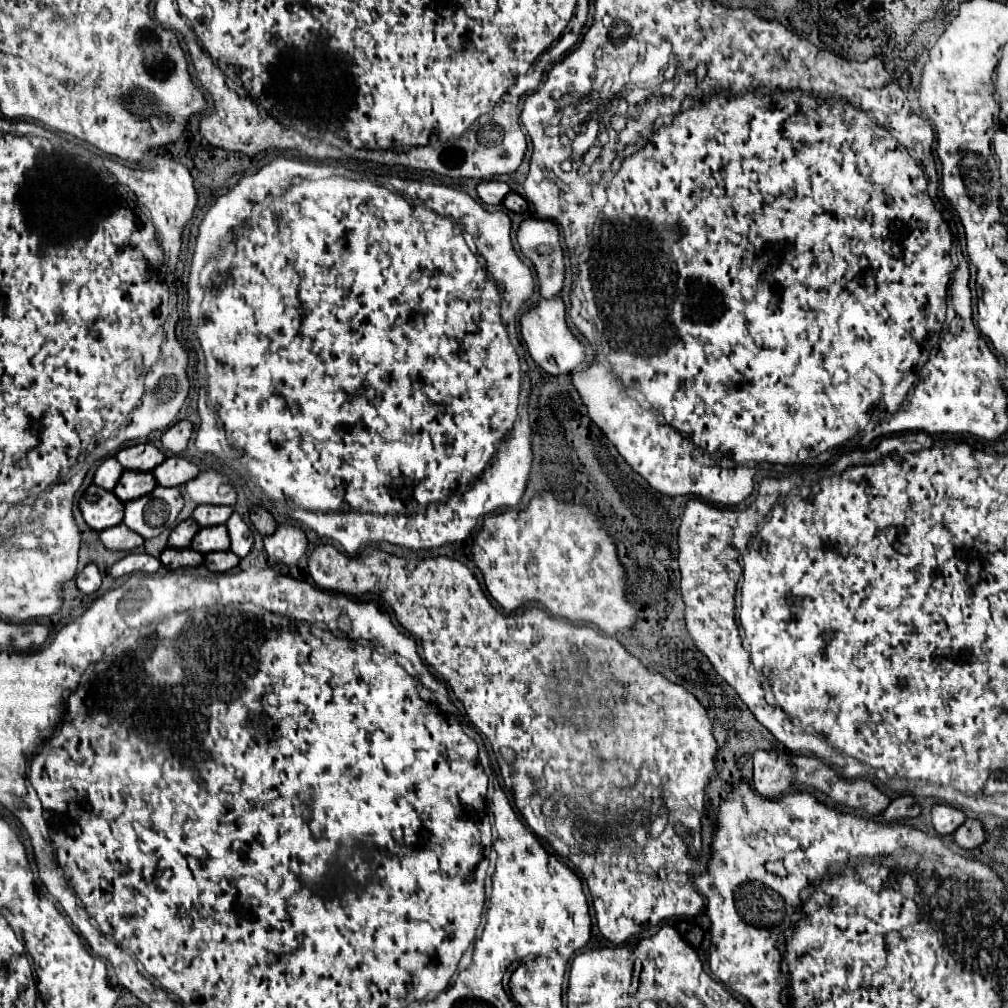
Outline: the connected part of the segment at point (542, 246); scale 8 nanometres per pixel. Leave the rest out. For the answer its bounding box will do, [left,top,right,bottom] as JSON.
[518,219,564,299]

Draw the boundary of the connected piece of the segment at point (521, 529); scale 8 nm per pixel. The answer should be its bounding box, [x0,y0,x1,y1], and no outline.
[472,493,636,635]

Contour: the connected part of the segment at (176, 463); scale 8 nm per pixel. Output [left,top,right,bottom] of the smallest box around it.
[152,457,198,487]

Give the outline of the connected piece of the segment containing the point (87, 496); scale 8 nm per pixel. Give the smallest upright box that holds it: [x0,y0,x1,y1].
[80,485,124,531]

